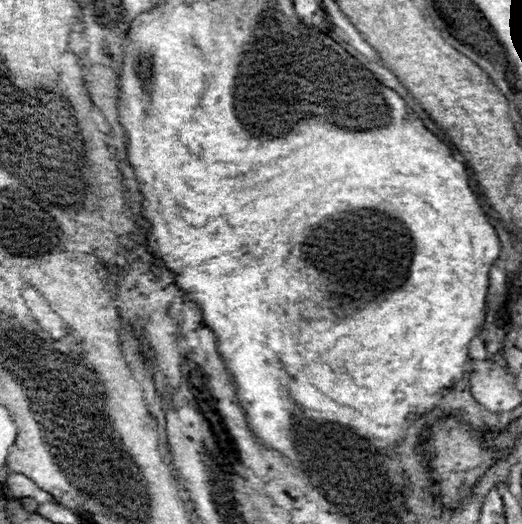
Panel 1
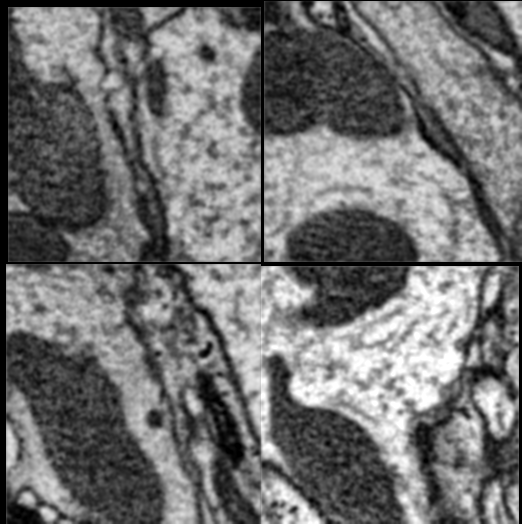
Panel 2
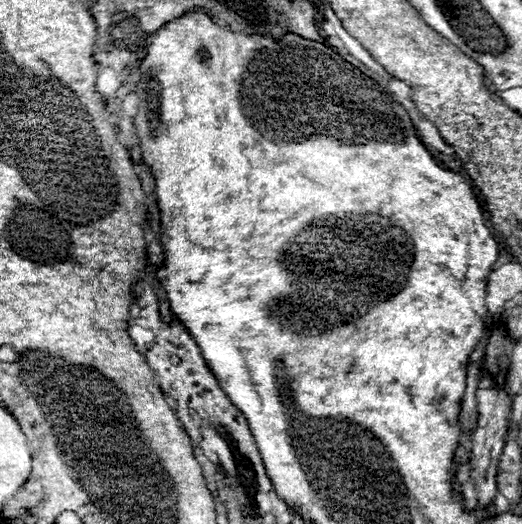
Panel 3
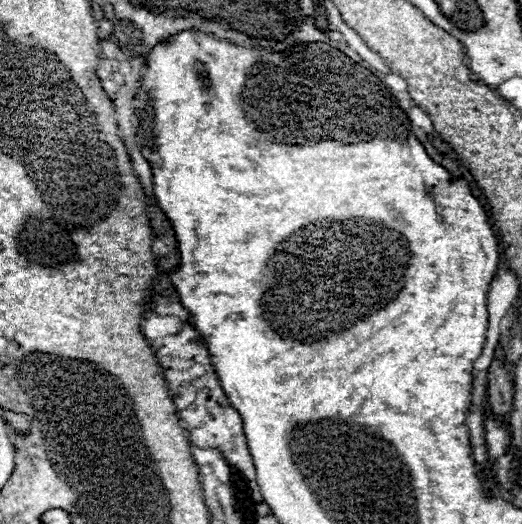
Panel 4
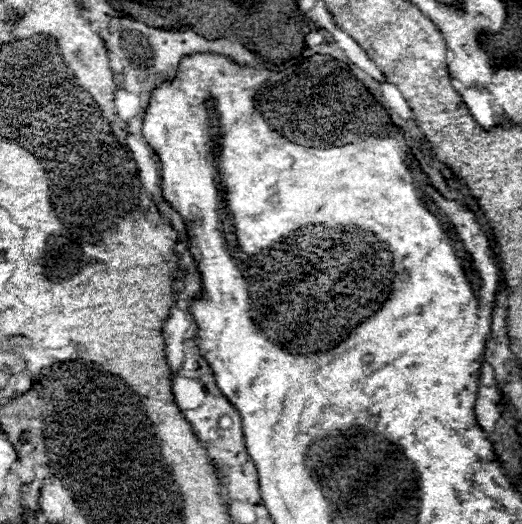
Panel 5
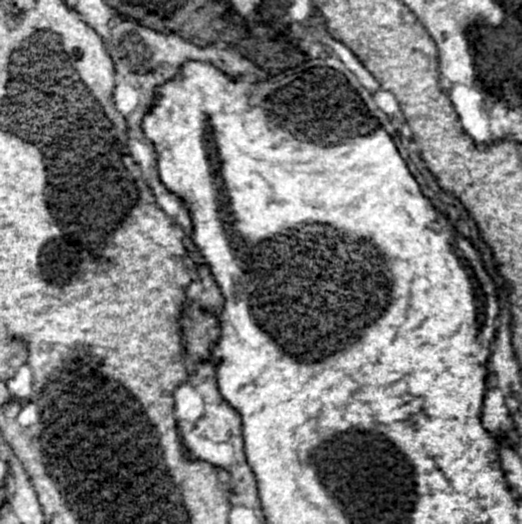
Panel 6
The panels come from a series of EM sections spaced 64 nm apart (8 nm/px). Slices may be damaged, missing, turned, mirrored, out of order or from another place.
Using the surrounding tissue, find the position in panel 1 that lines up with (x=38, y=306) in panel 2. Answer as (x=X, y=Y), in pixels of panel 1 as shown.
(x=34, y=301)

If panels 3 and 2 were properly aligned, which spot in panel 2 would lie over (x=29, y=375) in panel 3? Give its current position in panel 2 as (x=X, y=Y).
(x=21, y=368)

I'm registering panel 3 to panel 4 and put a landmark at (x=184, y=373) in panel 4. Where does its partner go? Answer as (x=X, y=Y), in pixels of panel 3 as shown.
(x=178, y=375)

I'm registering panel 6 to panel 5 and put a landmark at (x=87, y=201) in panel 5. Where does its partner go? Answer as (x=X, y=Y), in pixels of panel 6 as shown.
(x=81, y=197)

